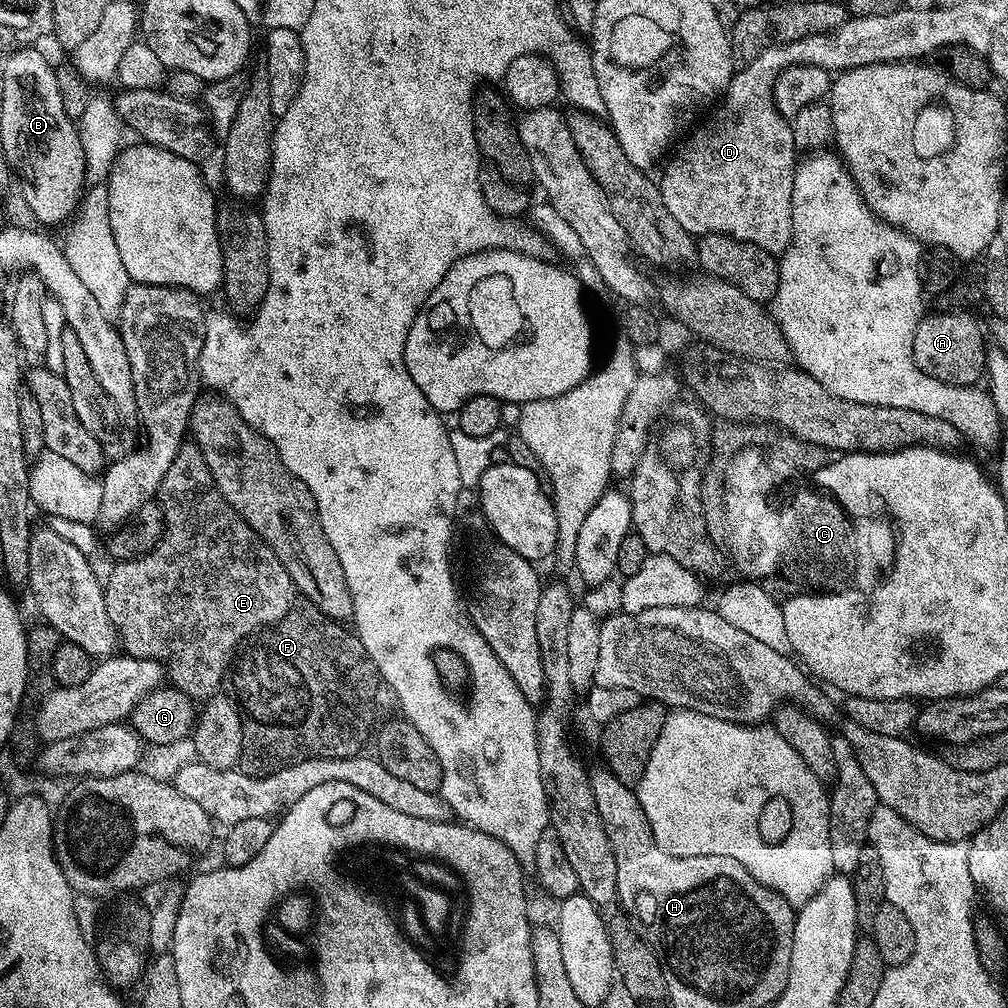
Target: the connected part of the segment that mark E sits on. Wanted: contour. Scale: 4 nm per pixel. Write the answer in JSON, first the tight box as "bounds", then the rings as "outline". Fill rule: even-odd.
{"bounds":[103,442,295,694],"outline":[[[185,442],[178,450],[178,454],[174,454],[174,462],[170,462],[170,470],[166,470],[166,478],[162,478],[160,483],[158,503],[160,511],[164,514],[164,529],[160,534],[160,539],[151,550],[141,556],[135,556],[133,560],[113,563],[112,573],[109,574],[108,580],[106,576],[103,581],[106,614],[110,614],[110,622],[118,630],[119,643],[127,655],[133,656],[135,660],[159,660],[167,668],[169,679],[175,687],[182,686],[189,690],[189,694],[206,693],[208,689],[216,685],[217,677],[228,658],[229,649],[234,643],[245,633],[256,628],[261,621],[268,624],[269,621],[280,617],[285,608],[289,607],[288,599],[295,598],[295,587],[288,585],[291,578],[286,574],[286,566],[282,566],[282,562],[278,562],[274,550],[265,548],[264,544],[261,544],[261,536],[236,513],[234,506],[230,506],[230,502],[226,502],[226,498],[222,498],[222,494],[210,474],[210,466],[206,466],[206,458],[202,458],[202,450],[196,443]]]}

